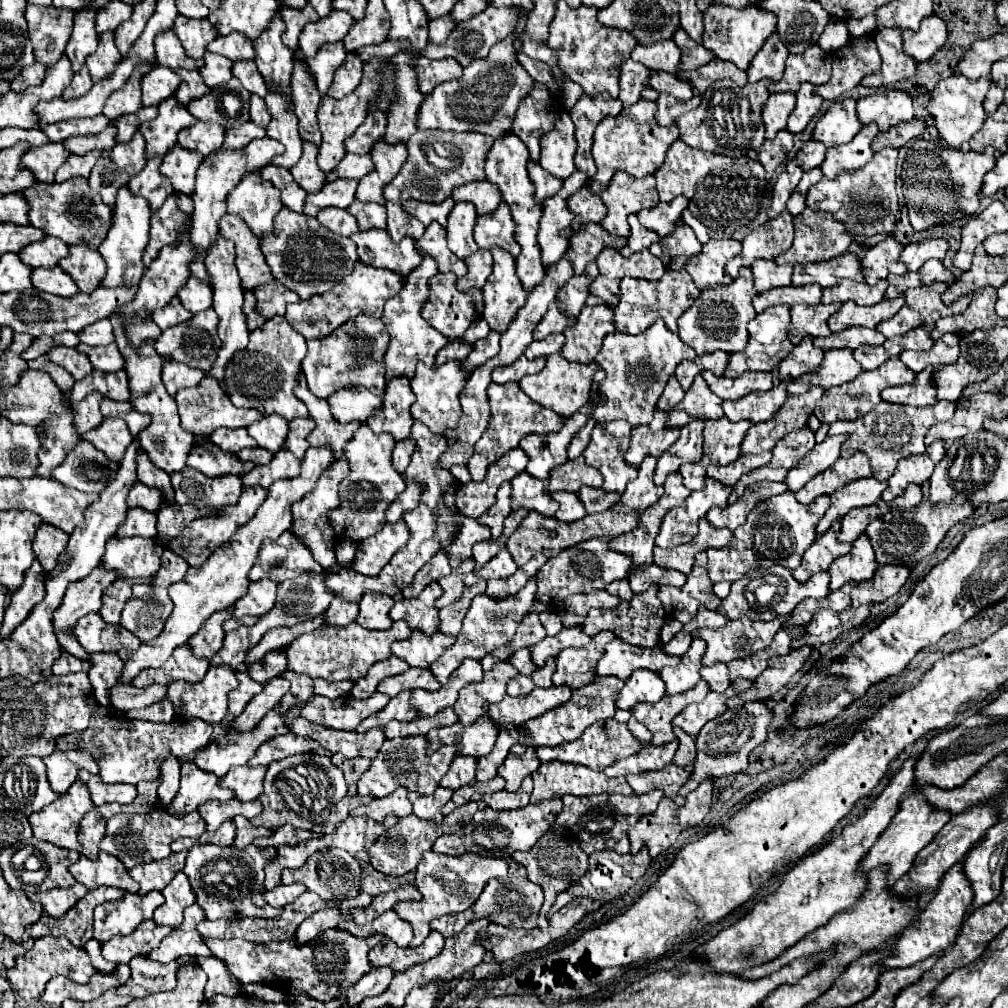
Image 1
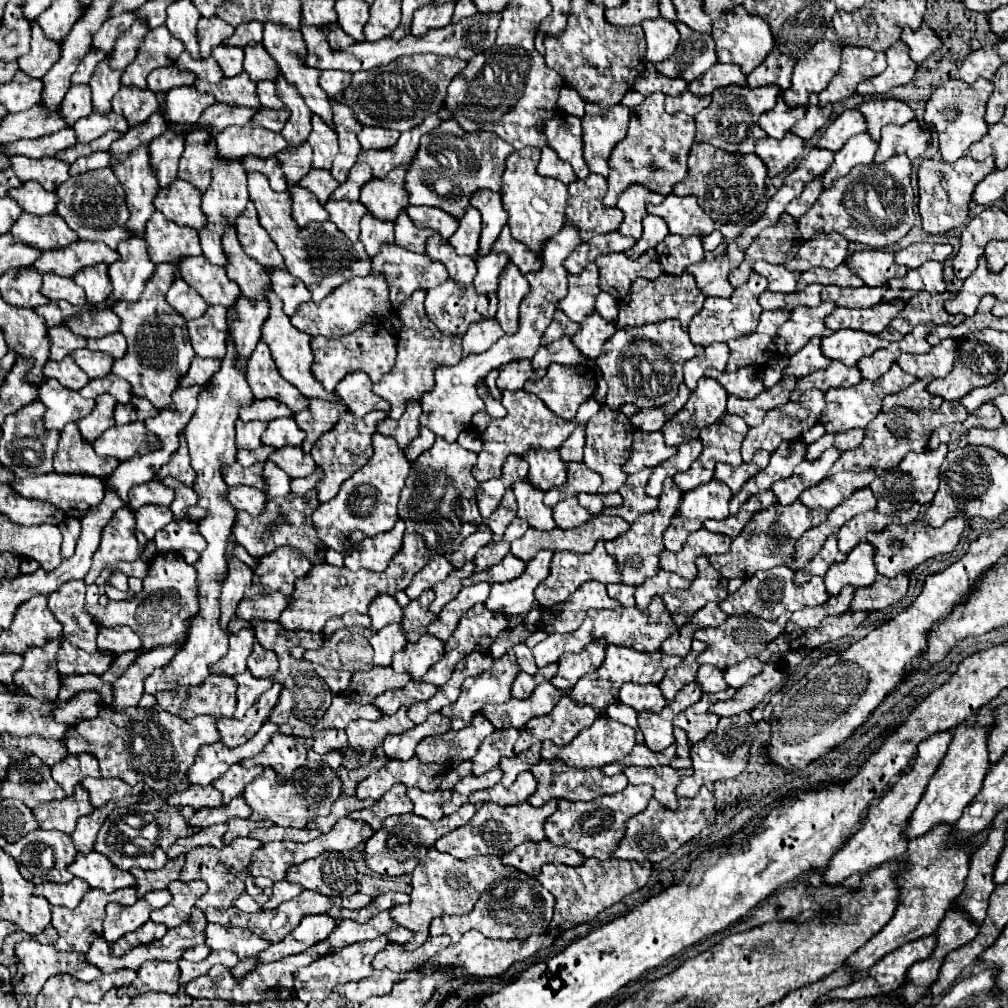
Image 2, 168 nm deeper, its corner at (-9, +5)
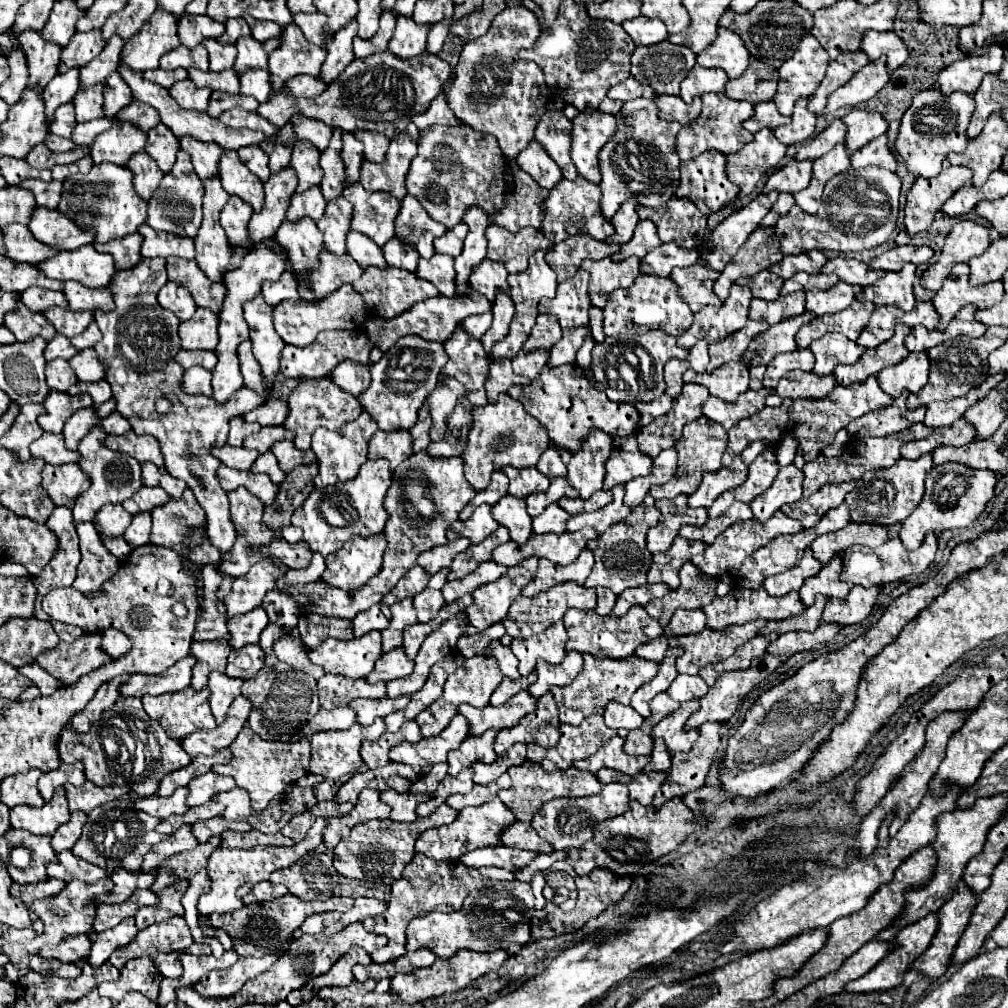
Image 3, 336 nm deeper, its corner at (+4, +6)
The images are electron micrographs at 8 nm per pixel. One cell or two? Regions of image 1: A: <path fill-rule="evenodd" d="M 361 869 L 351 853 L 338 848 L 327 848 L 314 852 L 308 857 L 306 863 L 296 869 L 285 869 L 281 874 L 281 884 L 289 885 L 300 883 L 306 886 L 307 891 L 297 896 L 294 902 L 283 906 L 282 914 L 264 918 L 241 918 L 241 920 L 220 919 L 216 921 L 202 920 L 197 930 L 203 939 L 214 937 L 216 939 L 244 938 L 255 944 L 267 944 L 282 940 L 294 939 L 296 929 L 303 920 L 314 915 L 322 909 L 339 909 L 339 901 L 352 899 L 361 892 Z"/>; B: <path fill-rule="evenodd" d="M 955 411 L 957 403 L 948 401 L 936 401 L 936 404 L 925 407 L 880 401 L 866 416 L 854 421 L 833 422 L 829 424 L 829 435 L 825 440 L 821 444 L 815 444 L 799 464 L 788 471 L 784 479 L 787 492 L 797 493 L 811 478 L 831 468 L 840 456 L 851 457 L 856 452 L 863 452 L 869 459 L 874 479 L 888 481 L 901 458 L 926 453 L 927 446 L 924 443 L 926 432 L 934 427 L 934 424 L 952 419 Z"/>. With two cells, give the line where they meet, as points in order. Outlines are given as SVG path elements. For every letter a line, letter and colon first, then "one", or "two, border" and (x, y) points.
A: two, border (307, 891), (320, 895), (326, 900), (338, 901)
B: two, border (829, 435), (843, 434), (845, 436), (841, 445), (840, 455)

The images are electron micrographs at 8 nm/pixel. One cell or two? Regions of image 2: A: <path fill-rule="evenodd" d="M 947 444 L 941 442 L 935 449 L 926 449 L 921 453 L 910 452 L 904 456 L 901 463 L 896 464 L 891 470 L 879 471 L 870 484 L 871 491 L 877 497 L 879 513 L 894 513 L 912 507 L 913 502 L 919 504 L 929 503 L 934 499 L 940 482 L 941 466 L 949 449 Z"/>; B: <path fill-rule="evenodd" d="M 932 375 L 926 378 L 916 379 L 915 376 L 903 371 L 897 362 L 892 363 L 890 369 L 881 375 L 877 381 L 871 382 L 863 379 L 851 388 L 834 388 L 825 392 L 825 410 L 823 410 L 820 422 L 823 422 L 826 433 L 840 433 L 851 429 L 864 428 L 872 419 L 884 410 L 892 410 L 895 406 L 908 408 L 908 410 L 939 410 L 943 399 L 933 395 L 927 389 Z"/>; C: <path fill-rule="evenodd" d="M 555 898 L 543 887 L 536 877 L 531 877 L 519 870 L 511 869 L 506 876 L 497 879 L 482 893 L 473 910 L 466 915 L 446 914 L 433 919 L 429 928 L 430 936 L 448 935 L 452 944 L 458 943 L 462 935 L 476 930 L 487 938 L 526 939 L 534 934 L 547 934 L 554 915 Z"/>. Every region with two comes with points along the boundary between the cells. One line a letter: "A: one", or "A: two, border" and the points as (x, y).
A: one
B: two, border (916, 380), (893, 393), (889, 393), (882, 400), (882, 409)
C: one

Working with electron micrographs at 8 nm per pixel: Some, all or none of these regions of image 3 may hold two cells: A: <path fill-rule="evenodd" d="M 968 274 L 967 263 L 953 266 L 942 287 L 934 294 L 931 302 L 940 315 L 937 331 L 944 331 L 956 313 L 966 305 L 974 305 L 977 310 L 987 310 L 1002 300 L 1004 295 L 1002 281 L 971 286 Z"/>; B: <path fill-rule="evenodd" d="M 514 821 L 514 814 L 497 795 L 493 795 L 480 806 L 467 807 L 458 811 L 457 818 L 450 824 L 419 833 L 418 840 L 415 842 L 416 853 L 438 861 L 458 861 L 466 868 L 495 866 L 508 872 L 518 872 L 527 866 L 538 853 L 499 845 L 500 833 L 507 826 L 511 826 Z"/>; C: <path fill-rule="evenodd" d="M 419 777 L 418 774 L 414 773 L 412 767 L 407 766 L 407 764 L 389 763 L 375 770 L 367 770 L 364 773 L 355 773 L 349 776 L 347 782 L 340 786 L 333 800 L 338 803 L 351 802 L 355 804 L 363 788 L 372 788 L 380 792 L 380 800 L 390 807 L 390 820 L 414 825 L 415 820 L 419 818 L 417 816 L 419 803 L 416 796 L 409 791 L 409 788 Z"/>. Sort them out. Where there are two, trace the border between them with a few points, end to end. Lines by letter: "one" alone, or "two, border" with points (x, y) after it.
A: one
B: two, border (499, 845), (466, 851), (458, 860)
C: two, border (409, 791), (399, 792), (396, 789), (389, 788), (380, 792)

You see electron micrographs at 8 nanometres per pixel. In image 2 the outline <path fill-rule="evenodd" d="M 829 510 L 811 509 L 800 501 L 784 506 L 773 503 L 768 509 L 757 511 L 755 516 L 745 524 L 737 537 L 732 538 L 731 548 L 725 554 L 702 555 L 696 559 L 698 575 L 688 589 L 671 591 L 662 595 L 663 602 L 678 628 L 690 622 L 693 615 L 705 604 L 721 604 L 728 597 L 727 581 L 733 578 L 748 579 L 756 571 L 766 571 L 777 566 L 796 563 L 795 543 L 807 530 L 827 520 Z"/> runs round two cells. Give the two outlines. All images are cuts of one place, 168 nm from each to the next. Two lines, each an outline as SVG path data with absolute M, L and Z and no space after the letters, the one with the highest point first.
M800 501L784 506L773 503L768 509L757 511L755 516L745 524L737 537L732 538L731 548L725 554L709 556L711 566L724 578L748 579L756 571L766 571L777 566L788 566L796 563L795 543L807 530L827 520L829 510L811 509Z
M708 555L696 559L698 575L688 589L671 591L662 595L663 602L678 628L690 622L693 615L705 604L721 604L728 597L727 578L715 570Z

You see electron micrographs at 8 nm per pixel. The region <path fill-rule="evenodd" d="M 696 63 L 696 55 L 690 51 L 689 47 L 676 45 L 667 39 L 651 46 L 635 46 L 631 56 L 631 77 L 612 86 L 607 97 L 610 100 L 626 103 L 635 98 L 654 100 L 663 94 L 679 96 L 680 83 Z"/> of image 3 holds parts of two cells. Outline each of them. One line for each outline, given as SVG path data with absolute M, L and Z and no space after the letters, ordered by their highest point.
M669 40L651 46L635 46L631 56L631 77L650 86L656 96L679 96L680 83L696 64L689 47Z
M628 77L620 84L612 86L607 93L607 97L610 100L619 100L622 103L635 100L635 98L648 98L648 100L657 98L656 93L650 86L637 82L633 77Z

